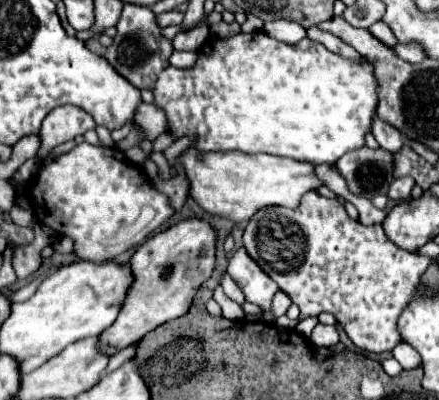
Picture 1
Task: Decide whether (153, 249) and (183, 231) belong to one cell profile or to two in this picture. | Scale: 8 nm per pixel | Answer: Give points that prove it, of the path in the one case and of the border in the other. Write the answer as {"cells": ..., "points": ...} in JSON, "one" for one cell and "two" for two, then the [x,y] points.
{"cells":"one","points":[[169,241]]}

